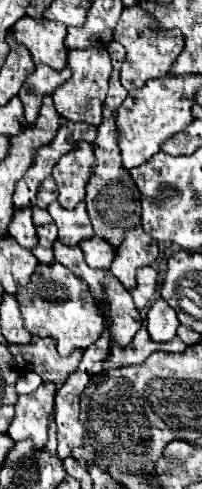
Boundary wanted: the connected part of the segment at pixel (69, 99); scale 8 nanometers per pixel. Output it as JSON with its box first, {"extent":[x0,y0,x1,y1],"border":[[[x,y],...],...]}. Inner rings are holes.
{"extent":[52,48,112,126],"border":[[[82,48],[68,50],[68,66],[72,68],[72,78],[52,92],[54,108],[58,114],[70,122],[86,122],[98,126],[102,122],[102,104],[108,92],[108,76],[112,70],[110,56],[106,48]]]}

